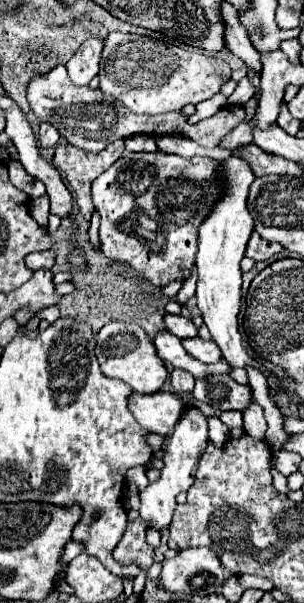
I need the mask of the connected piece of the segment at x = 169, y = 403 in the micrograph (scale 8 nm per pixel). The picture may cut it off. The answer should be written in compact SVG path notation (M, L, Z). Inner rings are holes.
M156 391L150 395L132 393L128 397L128 409L136 421L158 435L166 435L174 427L186 403L186 399L176 397L170 391Z

